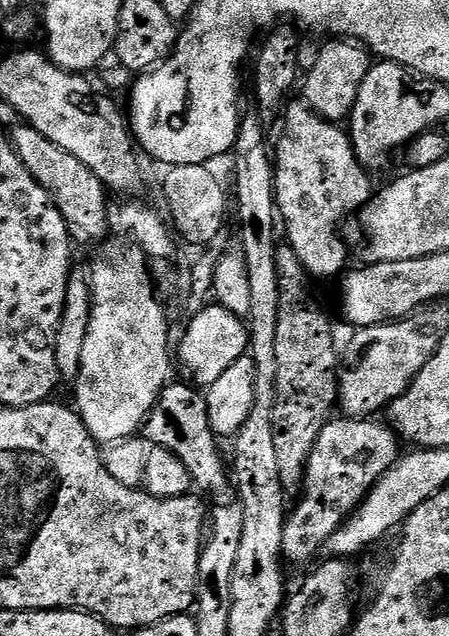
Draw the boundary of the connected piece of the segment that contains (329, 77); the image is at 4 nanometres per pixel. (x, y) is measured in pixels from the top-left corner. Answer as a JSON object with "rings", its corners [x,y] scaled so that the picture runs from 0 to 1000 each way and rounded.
{"rings":[[[733,61],[706,83],[697,96],[697,110],[677,116],[679,148],[675,157],[713,184],[726,184],[744,193],[759,193],[786,176],[786,164],[800,149],[800,137],[813,124],[826,101],[826,83],[804,66],[784,61]]]}

